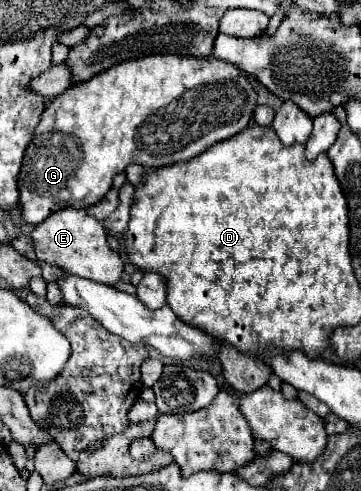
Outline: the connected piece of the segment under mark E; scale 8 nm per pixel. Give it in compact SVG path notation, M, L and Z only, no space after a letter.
M68 208L58 210L52 214L52 218L44 220L40 226L36 226L30 234L36 250L36 260L48 262L54 266L60 266L68 274L74 274L78 278L86 278L100 284L116 284L124 272L124 262L120 260L118 252L110 250L106 242L106 232L102 222L88 216L84 210Z

